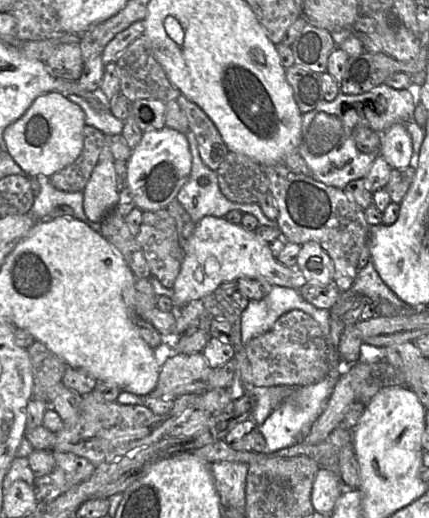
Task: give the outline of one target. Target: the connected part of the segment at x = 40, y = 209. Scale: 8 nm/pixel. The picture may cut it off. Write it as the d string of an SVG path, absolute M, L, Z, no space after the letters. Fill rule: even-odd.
M37 175L35 177L40 184L40 192L34 198L34 204L30 214L34 220L46 219L54 208L67 205L72 208L76 219L83 221L96 232L100 232L100 223L90 221L83 207L83 192L65 192L55 188L50 177Z

